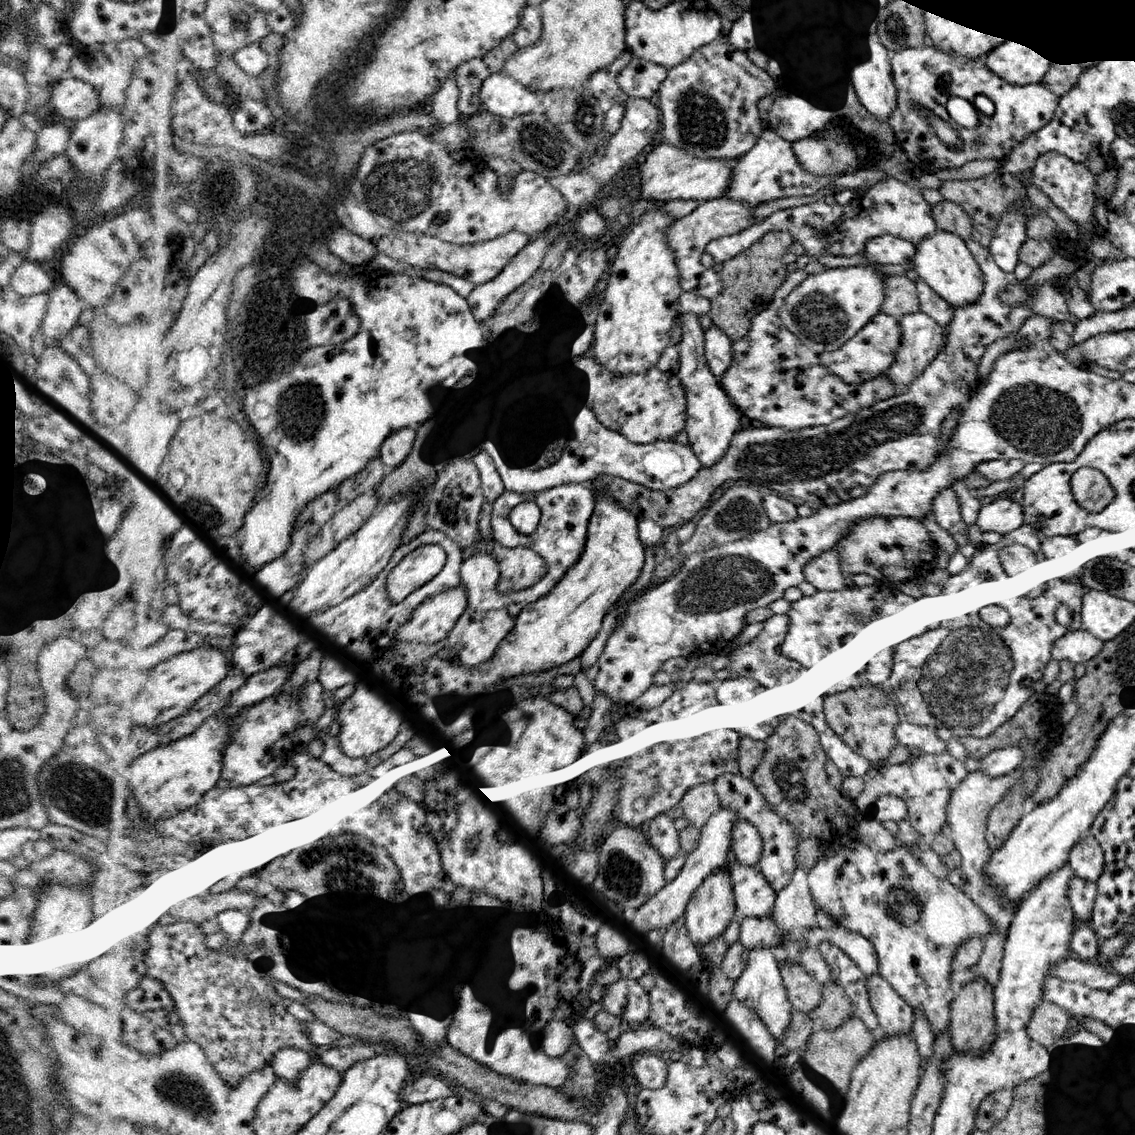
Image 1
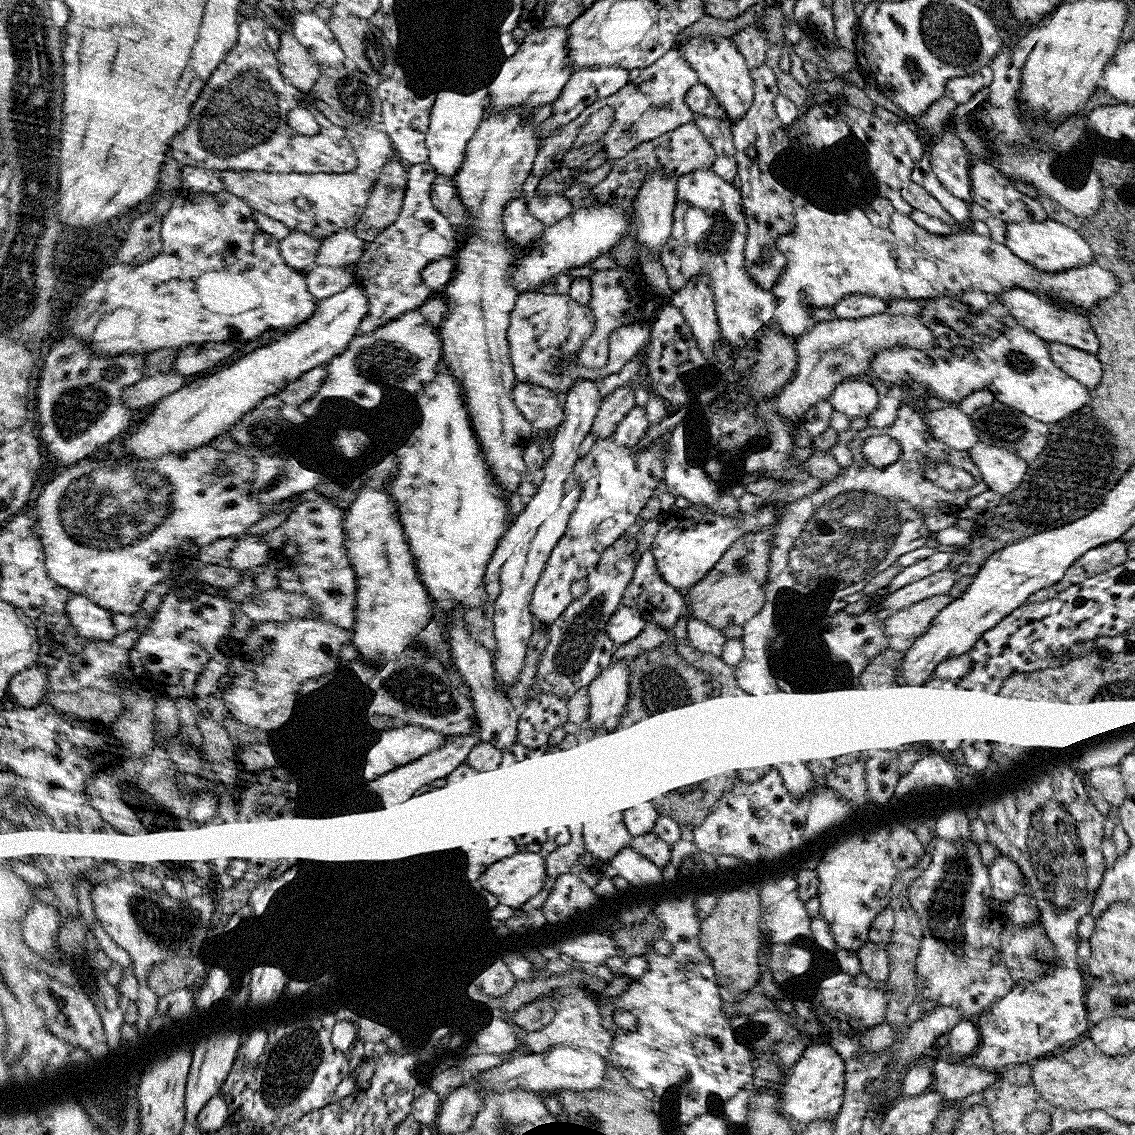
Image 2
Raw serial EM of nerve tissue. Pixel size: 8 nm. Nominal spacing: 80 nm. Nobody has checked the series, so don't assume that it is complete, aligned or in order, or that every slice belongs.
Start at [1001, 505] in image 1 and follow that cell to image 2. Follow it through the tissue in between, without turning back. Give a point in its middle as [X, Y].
[857, 400]

